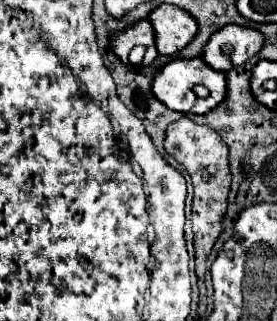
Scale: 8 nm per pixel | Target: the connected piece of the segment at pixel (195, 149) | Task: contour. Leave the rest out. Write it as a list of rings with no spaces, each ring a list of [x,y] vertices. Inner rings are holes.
[[[180,118],[166,130],[164,148],[170,156],[180,162],[192,178],[194,184],[194,204],[192,204],[192,232],[196,248],[196,274],[204,276],[206,258],[212,252],[214,242],[222,234],[222,218],[226,214],[226,198],[230,192],[230,168],[228,168],[228,146],[220,136],[208,128],[194,124],[188,118]]]

